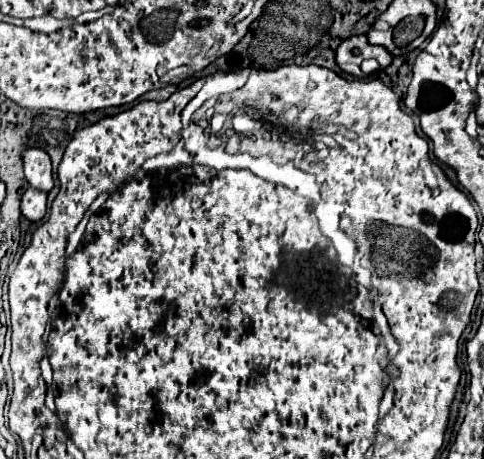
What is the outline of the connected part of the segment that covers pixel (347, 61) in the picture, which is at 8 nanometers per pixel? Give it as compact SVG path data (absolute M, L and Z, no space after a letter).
M353 35L349 39L345 39L339 47L337 47L337 65L349 73L349 75L355 75L355 77L367 77L363 71L361 71L361 63L365 59L377 59L381 63L381 69L385 69L387 65L391 65L393 61L393 55L381 47L381 45L371 45L367 41L367 35Z

